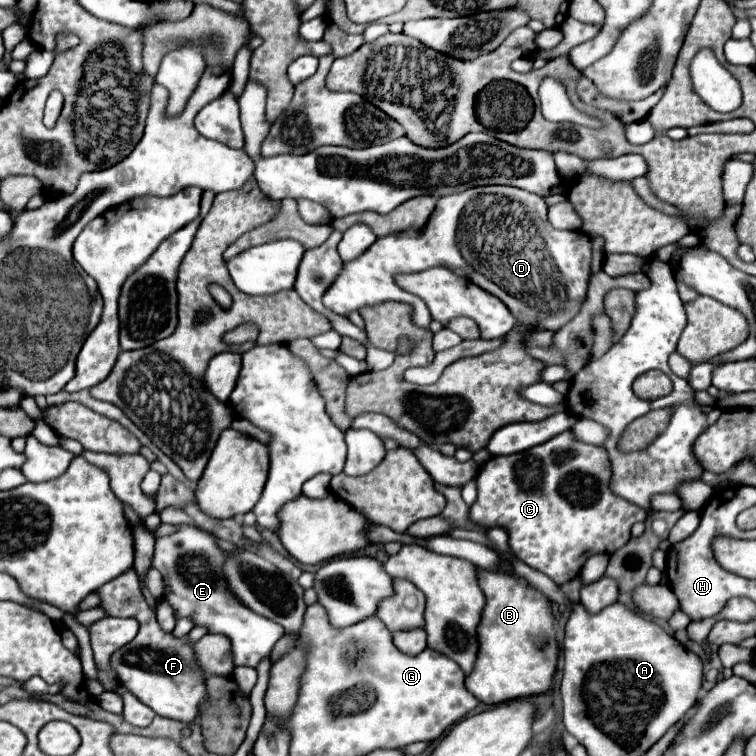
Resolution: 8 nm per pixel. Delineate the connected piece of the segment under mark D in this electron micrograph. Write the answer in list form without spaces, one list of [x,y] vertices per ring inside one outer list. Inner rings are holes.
[[[482,186],[460,194],[450,194],[438,200],[422,230],[406,230],[376,240],[360,258],[344,264],[336,282],[324,294],[324,306],[340,316],[348,316],[366,306],[376,306],[392,300],[392,276],[396,272],[422,272],[428,268],[448,268],[456,276],[464,276],[476,286],[500,298],[518,324],[538,330],[558,332],[580,312],[586,300],[588,280],[592,276],[592,242],[584,232],[556,230],[546,218],[546,202],[542,196],[512,188],[512,186]]]

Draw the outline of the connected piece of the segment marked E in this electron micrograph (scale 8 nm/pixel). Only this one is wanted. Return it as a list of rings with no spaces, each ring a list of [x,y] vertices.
[[[180,524],[174,534],[156,540],[152,568],[164,576],[166,588],[162,598],[172,606],[176,620],[190,618],[194,626],[204,626],[210,634],[228,636],[234,666],[256,666],[264,656],[270,656],[272,646],[284,634],[284,628],[266,616],[244,608],[244,604],[228,592],[228,584],[224,584],[222,574],[224,560],[226,552],[210,532],[190,524]]]

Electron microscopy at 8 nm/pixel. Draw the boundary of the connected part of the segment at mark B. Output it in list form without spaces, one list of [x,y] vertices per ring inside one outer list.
[[[506,562],[504,572],[480,570],[480,588],[486,596],[486,608],[478,624],[480,652],[466,688],[484,704],[502,704],[518,698],[550,692],[558,662],[558,644],[552,630],[554,616],[544,594],[518,578]]]

